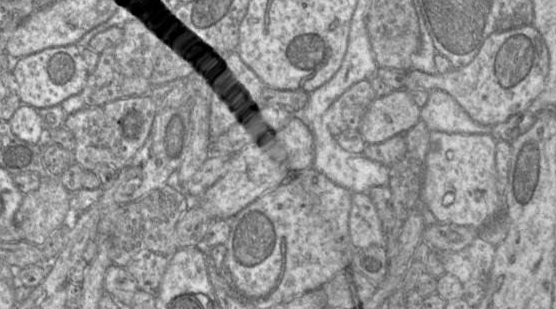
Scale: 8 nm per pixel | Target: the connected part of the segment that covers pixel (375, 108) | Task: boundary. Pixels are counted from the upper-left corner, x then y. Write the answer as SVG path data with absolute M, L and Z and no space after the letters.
M405 89L394 90L384 97L376 97L367 109L357 130L367 145L384 142L398 134L405 134L421 119L421 108Z

